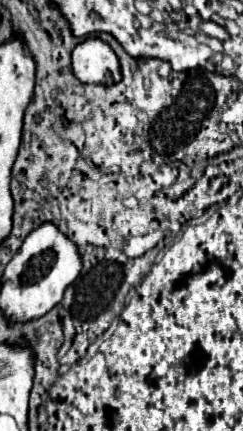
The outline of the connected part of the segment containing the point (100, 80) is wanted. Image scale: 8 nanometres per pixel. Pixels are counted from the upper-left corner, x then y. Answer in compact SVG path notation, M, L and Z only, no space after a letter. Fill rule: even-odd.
M90 38L74 48L72 66L74 76L84 84L112 86L122 80L118 56L106 42L98 38Z

